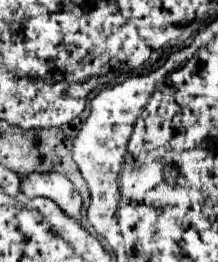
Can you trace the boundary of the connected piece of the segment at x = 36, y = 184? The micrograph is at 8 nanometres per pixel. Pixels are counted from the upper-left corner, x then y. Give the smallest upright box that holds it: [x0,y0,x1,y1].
[21,170,81,218]

